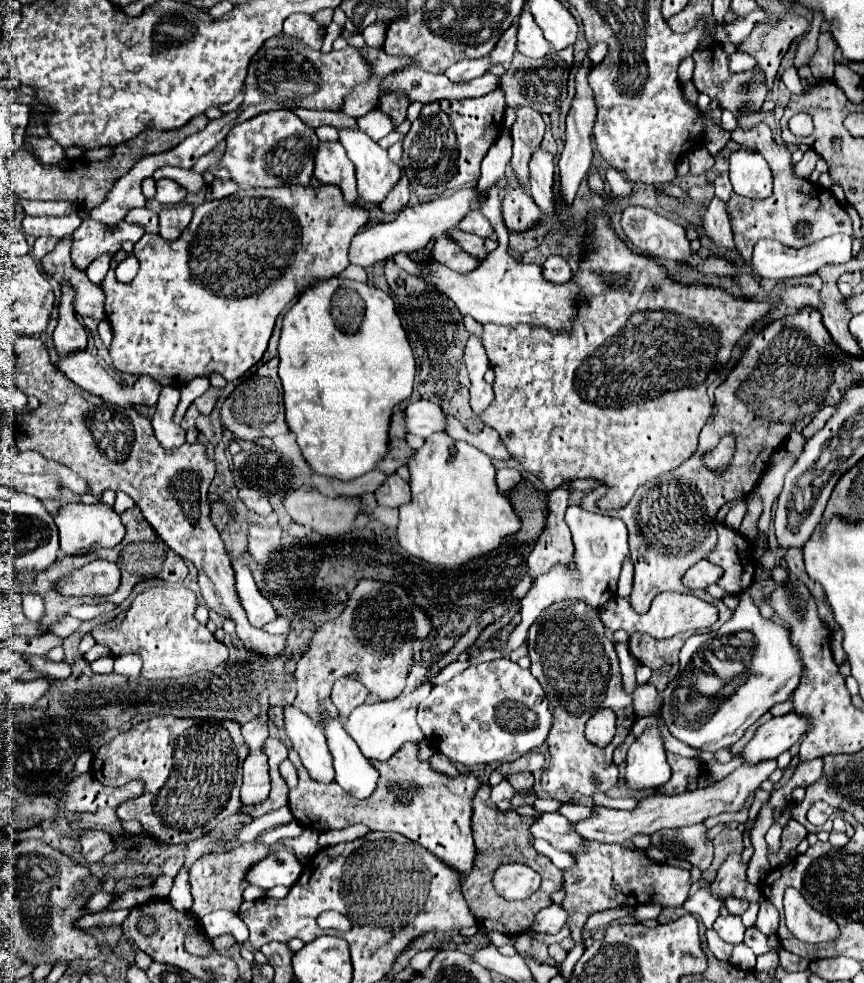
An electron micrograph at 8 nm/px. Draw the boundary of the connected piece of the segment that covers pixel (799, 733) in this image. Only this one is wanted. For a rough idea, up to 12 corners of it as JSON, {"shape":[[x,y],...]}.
{"shape":[[794,710],[756,730],[740,754],[748,764],[778,758],[806,734]]}

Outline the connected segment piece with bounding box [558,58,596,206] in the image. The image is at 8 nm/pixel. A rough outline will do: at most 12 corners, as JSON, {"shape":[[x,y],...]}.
{"shape":[[584,58],[558,160],[560,198],[570,206],[592,164],[596,106]]}

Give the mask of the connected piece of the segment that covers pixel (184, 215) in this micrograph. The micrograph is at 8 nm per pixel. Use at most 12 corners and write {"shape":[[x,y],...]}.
{"shape":[[192,204],[158,212],[160,236],[176,240],[192,220]]}

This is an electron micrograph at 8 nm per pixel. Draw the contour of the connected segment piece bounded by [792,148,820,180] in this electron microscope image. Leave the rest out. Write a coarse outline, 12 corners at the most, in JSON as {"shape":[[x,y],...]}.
{"shape":[[810,148],[792,168],[794,176],[810,180],[820,156]]}

